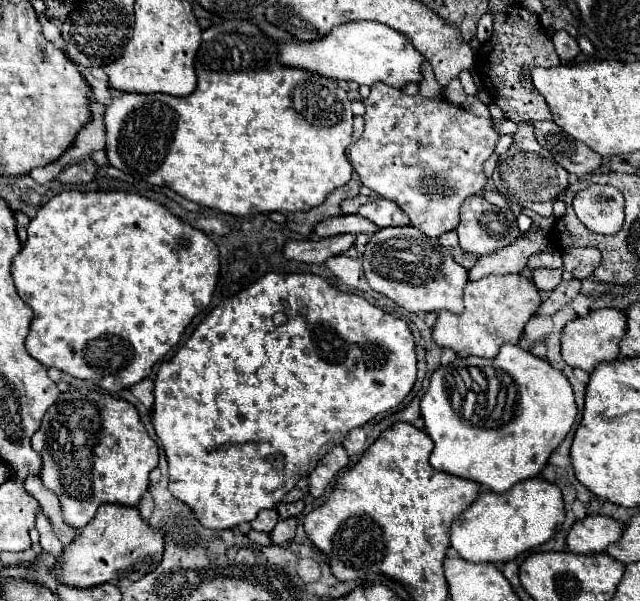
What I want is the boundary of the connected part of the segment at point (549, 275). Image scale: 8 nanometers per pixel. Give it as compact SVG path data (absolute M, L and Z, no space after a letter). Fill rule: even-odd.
M535 269L533 281L541 291L553 291L561 283L563 269Z

